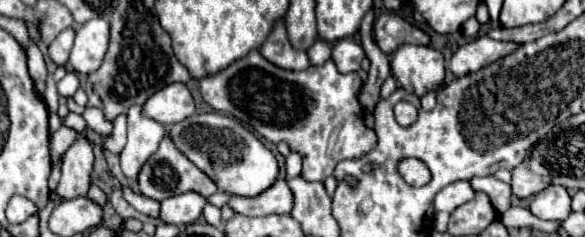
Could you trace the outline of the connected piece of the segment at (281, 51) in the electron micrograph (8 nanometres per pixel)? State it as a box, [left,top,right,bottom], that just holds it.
[259,20,309,70]

